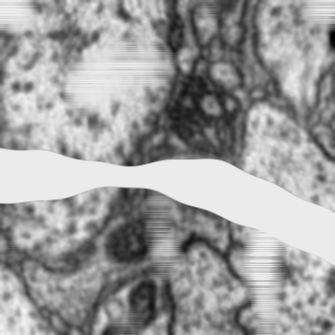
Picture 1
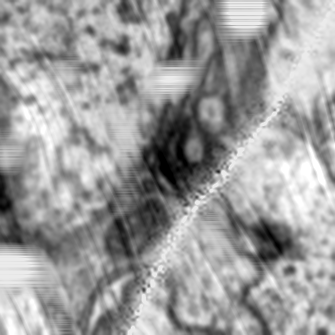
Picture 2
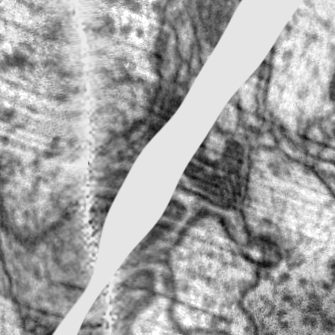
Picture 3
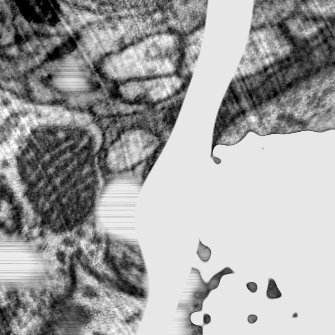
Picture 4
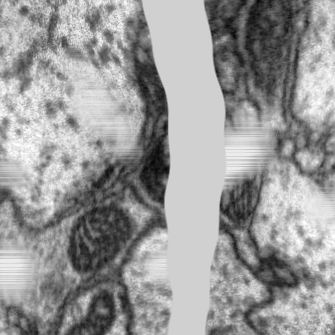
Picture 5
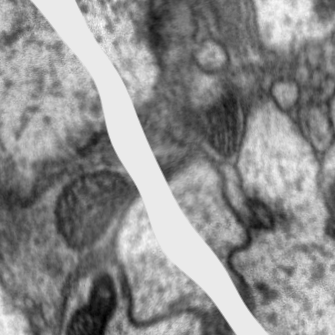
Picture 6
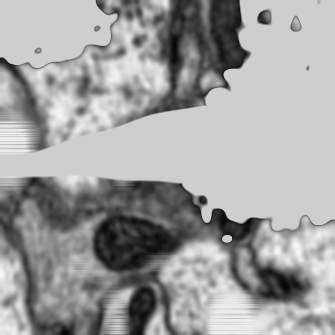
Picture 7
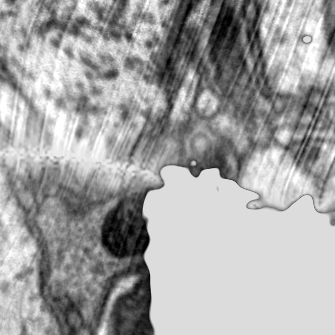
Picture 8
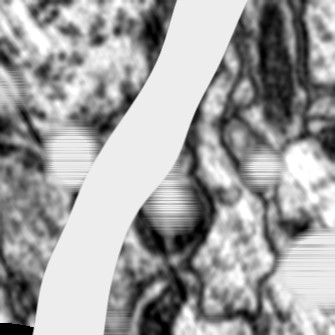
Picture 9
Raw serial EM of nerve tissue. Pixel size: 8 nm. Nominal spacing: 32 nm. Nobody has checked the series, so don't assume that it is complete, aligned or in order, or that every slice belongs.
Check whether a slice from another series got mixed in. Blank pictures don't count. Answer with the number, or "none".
4

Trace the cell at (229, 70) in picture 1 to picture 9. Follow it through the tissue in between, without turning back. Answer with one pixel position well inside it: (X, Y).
(244, 94)

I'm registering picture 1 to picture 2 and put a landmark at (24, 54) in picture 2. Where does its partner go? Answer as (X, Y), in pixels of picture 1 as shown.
(28, 37)

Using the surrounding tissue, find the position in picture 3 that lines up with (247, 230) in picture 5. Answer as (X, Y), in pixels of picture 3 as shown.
(241, 211)

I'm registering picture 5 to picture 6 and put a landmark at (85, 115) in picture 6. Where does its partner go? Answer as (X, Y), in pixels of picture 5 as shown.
(102, 148)

